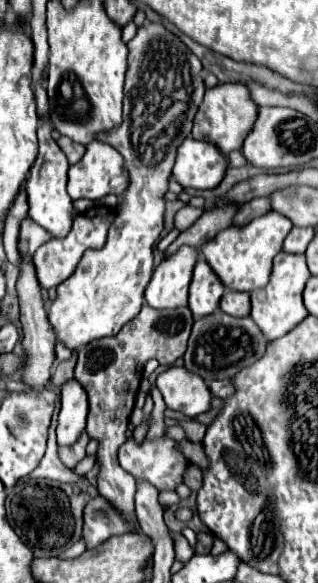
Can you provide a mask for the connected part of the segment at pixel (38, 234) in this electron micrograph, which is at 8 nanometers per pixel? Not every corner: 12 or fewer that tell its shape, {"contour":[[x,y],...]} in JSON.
{"contour":[[30,217],[20,225],[18,247],[26,255],[50,241],[52,235]]}

